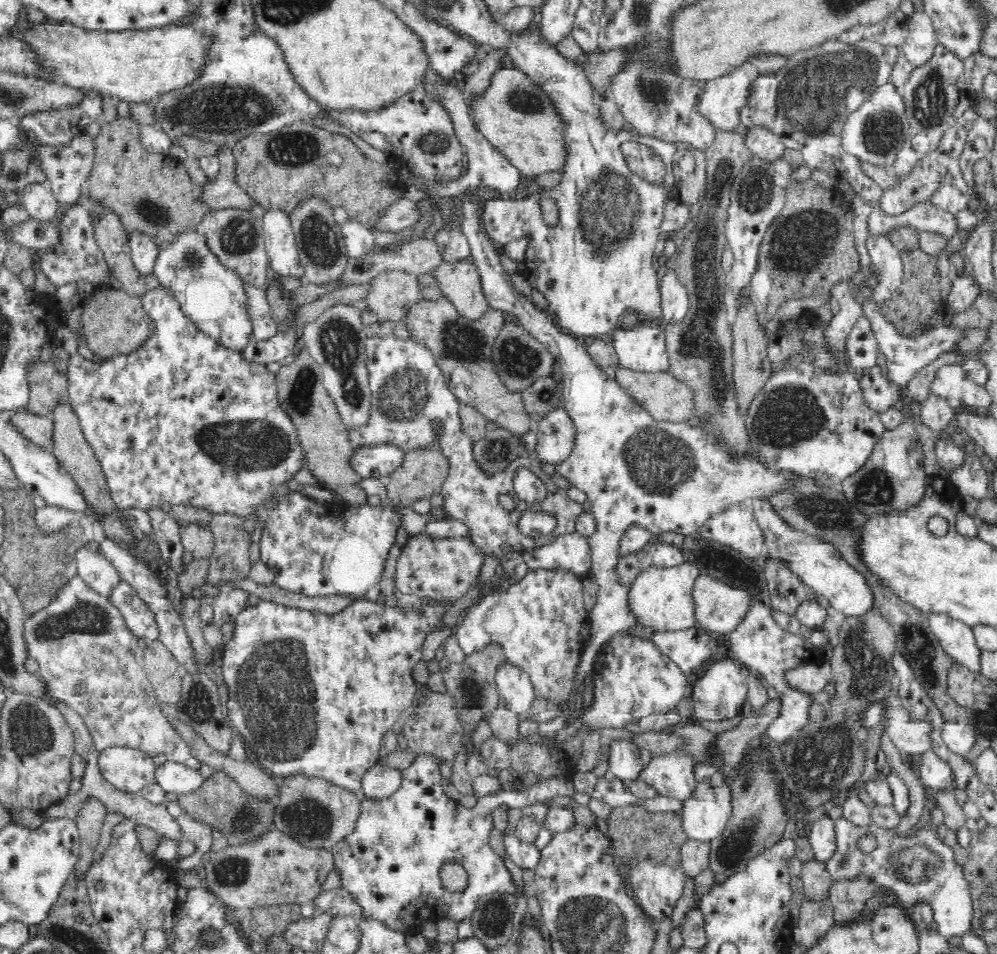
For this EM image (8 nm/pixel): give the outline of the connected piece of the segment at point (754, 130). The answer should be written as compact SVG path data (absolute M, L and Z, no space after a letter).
M754 126L748 129L746 145L750 148L753 158L768 162L783 159L785 146L780 138L763 126Z

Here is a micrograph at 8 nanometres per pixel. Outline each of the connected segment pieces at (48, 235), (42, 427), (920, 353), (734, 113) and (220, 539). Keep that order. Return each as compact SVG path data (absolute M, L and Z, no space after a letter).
M26 219L13 230L13 244L42 253L56 250L62 245L61 231L56 223L44 223L35 219Z
M25 407L16 410L6 416L8 420L25 436L32 444L45 449L46 451L54 452L54 431L53 421L50 421L47 416L36 416L30 414Z
M867 303L865 305L864 316L868 317L870 323L872 323L872 330L878 341L879 350L886 361L886 366L884 366L885 379L889 384L893 384L893 386L903 390L906 389L910 380L922 367L933 362L940 354L948 352L949 348L961 337L961 332L963 331L962 328L942 325L928 329L926 334L922 336L910 337L908 340L904 340L902 334L896 331L892 323L880 315L878 304Z
M743 64L735 66L732 72L706 81L698 109L717 129L734 131L742 124L740 112L750 104L754 82Z
M224 513L214 514L210 520L209 529L213 534L213 554L208 558L208 571L205 582L216 584L226 582L228 585L241 583L248 578L248 568L250 568L250 534L244 528L244 517L235 514Z

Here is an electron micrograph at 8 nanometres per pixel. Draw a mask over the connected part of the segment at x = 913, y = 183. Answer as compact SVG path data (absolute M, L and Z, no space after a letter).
M975 98L972 106L965 110L950 128L945 130L938 148L929 152L912 170L908 178L902 178L902 182L898 186L882 191L880 208L878 210L882 211L886 216L900 216L900 214L914 209L917 202L930 202L936 190L946 183L958 188L964 194L970 193L970 188L966 180L964 181L960 171L960 156L962 156L965 147L968 131L972 128L972 125L981 119L978 114L980 114L980 108L978 108L978 100Z

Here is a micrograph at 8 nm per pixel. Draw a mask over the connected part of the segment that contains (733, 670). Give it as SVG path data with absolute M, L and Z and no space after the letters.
M724 656L708 666L700 676L691 681L689 697L692 705L692 719L722 721L732 719L742 712L747 701L749 681L752 672L740 662Z

